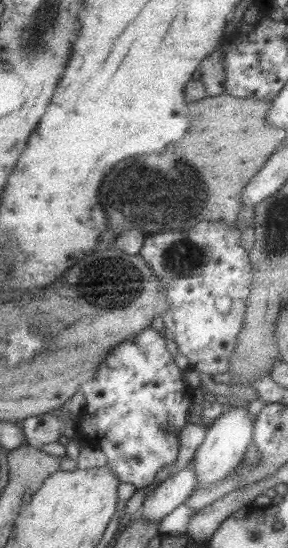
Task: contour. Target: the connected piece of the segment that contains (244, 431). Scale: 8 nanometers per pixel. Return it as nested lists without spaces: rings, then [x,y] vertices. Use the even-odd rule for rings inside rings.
[[[240,405],[240,407],[224,409],[224,412],[209,424],[204,434],[204,440],[200,442],[200,446],[196,448],[196,452],[188,460],[188,465],[196,473],[196,484],[194,484],[192,491],[226,478],[230,471],[236,468],[243,459],[246,446],[253,440],[252,426],[254,426],[254,420],[248,415],[246,406]]]

